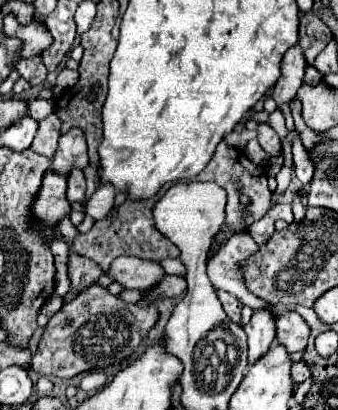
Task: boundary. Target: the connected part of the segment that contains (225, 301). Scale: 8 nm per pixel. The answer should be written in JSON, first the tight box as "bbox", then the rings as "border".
{"bbox":[218,291,242,323],"border":[[[218,291],[218,299],[220,299],[220,303],[222,303],[224,313],[226,313],[234,323],[238,323],[238,321],[240,321],[242,303],[240,303],[234,295],[230,295],[228,291]]]}

